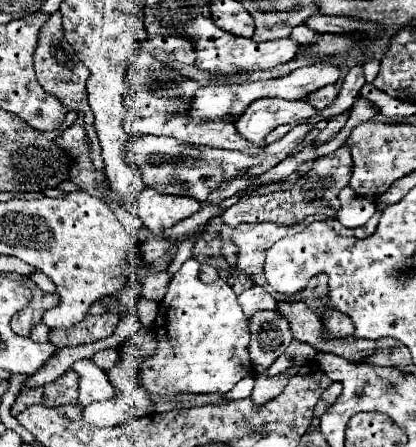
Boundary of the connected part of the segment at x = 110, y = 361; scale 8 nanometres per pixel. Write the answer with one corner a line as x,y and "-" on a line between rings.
102,349
102,351
94,353
92,361
96,361
96,365
102,369
112,369
118,361
118,351
116,349

